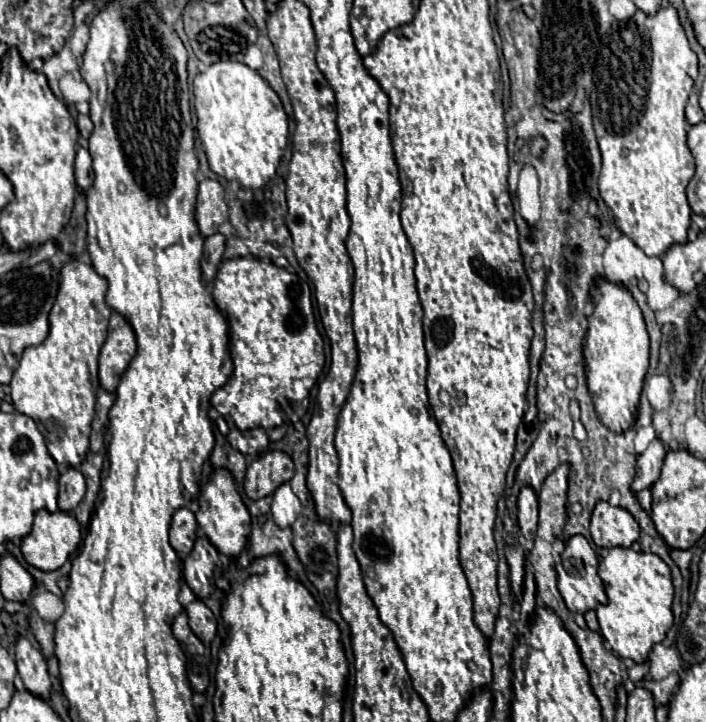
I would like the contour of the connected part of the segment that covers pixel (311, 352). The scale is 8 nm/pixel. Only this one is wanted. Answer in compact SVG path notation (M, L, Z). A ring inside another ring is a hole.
M255 257L225 259L219 265L217 277L213 281L213 299L229 319L233 377L213 393L211 405L225 417L231 427L239 429L273 429L287 421L301 419L309 407L309 391L325 363L323 337L317 331L309 285L295 273L289 273L271 261L265 263Z

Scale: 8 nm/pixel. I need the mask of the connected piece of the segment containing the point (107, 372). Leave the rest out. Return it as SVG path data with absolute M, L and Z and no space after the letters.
M113 311L109 319L109 333L99 353L99 383L105 391L115 391L119 371L127 367L131 355L135 355L135 335L131 335L131 327L127 327L123 315L115 315Z

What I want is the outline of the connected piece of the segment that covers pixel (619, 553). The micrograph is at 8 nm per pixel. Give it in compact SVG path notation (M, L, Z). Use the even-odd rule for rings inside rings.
M611 547L599 563L599 577L603 579L609 597L607 605L597 607L601 635L619 657L643 663L651 647L663 641L667 629L673 625L673 583L669 565L653 553L637 553L629 547Z

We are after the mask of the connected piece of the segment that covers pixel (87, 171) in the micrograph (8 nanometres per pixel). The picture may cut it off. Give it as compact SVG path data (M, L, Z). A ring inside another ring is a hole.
M85 147L77 149L77 159L75 159L75 179L81 189L89 189L93 183L93 171L91 171L91 155Z

